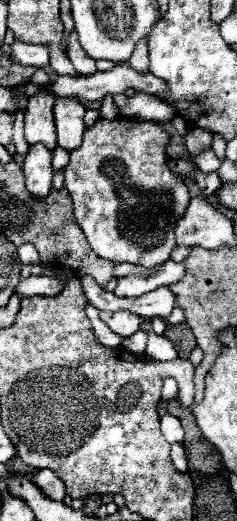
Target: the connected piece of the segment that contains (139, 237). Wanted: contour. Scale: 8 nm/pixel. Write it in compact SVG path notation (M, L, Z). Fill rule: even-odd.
M117 116L113 120L99 118L85 130L83 144L71 152L65 172L65 188L73 198L75 220L97 256L113 260L115 264L131 262L147 268L169 260L171 250L175 248L175 220L183 216L191 194L185 186L185 180L169 168L167 144L169 134L159 124Z

